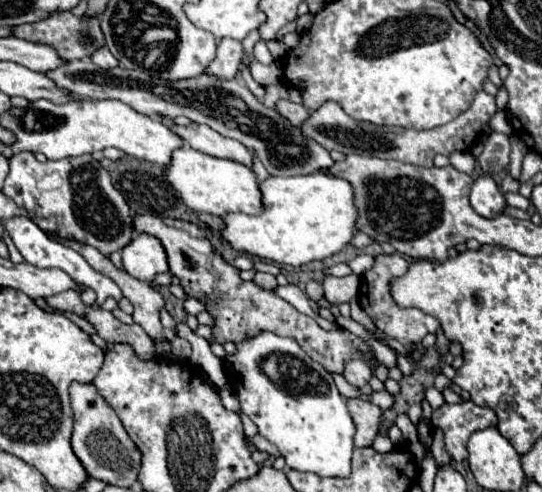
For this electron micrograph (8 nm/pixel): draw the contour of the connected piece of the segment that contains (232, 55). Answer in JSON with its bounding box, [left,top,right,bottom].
[205,38,243,80]

